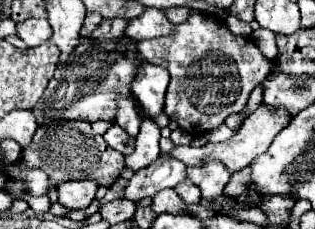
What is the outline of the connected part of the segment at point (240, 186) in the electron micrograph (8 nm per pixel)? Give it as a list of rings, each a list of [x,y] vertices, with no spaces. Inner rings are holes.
[[[245,168],[243,172],[239,170],[237,174],[233,174],[233,176],[231,176],[231,180],[227,182],[227,186],[225,186],[225,192],[223,192],[223,194],[231,196],[231,192],[235,192],[235,198],[237,198],[239,194],[243,194],[243,192],[249,188],[249,178],[247,178],[249,174],[247,174],[247,172],[249,172],[249,168]]]

